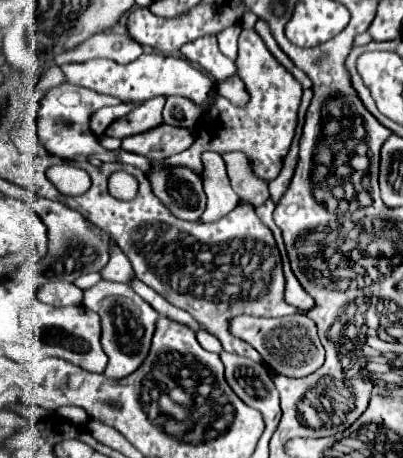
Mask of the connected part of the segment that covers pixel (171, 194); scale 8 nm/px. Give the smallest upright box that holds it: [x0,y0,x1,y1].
[148,167,206,221]

